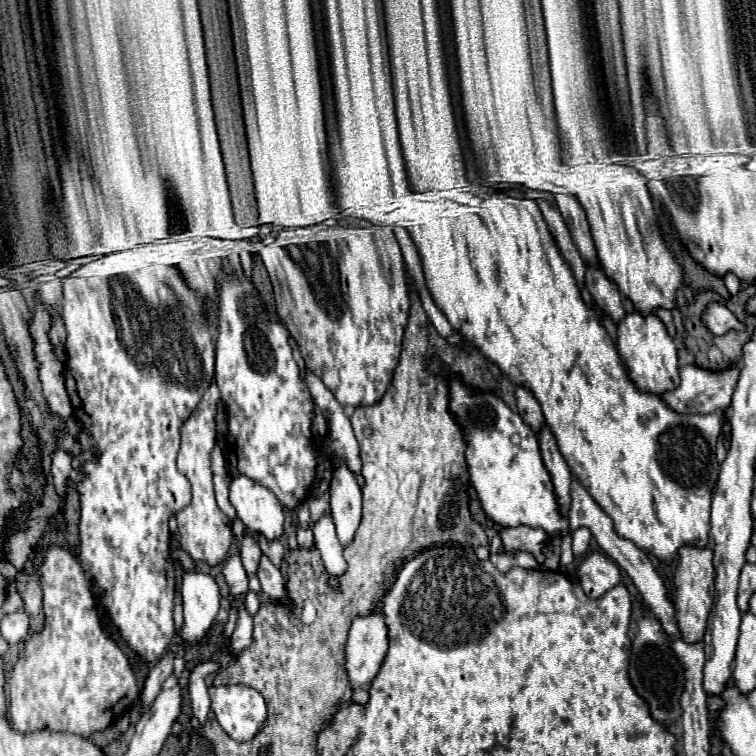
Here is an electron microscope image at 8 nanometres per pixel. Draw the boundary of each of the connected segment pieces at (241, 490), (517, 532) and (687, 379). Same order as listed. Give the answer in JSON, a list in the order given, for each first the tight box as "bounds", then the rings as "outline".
[{"bounds":[229,475,285,539],"outline":[[[245,475],[233,477],[229,501],[249,533],[261,533],[267,539],[279,539],[283,535],[285,513],[275,493],[267,487],[251,481]]]},{"bounds":[499,527,547,563],"outline":[[[503,527],[499,531],[503,549],[507,553],[517,553],[517,551],[529,551],[537,557],[539,563],[543,563],[543,553],[541,549],[547,543],[547,533],[543,529],[535,529],[535,527]]]},{"bounds":[659,363,739,413],"outline":[[[681,363],[679,375],[681,375],[681,383],[673,391],[665,391],[659,395],[671,411],[677,411],[677,413],[721,413],[731,405],[731,395],[733,395],[735,383],[739,379],[739,365],[731,365],[725,371],[713,373],[713,371],[705,371],[701,367],[693,367],[691,363],[683,367],[683,363]]]}]

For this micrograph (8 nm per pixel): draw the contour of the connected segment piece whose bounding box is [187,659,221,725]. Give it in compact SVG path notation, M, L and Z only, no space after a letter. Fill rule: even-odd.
M201 661L193 667L191 675L189 675L189 683L187 683L187 691L189 691L189 699L191 699L191 707L193 707L193 715L199 719L201 725L205 725L207 713L209 713L209 693L207 693L207 685L205 685L205 677L207 675L215 675L219 671L219 661Z

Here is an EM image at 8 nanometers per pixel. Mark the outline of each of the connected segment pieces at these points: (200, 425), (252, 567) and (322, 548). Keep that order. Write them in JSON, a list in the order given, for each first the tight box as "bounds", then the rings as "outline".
[{"bounds":[177,383,231,563],"outline":[[[211,383],[211,387],[203,395],[197,409],[181,427],[181,449],[177,455],[177,469],[189,479],[193,487],[193,499],[181,513],[177,513],[177,525],[181,533],[183,551],[187,551],[195,561],[223,563],[231,547],[231,529],[227,527],[227,515],[217,507],[215,493],[213,493],[213,473],[209,465],[211,449],[215,445],[217,401],[219,401],[219,389],[215,383]]]},{"bounds":[239,535,261,575],"outline":[[[251,535],[241,539],[241,543],[239,543],[239,555],[243,559],[243,565],[245,565],[247,573],[255,575],[257,567],[259,567],[259,559],[261,559],[261,549],[259,549],[259,545],[255,543],[255,539]]]},{"bounds":[313,515,347,577],"outline":[[[331,515],[321,517],[313,525],[313,535],[315,535],[315,547],[321,553],[323,567],[327,569],[327,573],[341,577],[345,573],[347,563],[343,559],[343,549],[339,545],[339,539],[337,539],[337,533],[335,533]]]}]

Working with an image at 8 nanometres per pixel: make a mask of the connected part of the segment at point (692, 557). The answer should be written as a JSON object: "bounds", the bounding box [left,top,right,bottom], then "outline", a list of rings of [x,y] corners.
{"bounds":[675,545,715,643],"outline":[[[685,545],[679,549],[677,571],[675,571],[675,609],[677,609],[677,623],[685,641],[695,643],[701,641],[705,633],[705,623],[709,611],[713,607],[713,587],[715,587],[715,569],[713,569],[713,547],[693,547]]]}

